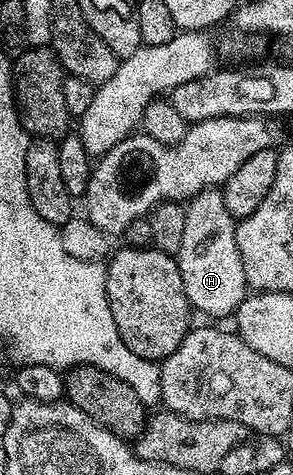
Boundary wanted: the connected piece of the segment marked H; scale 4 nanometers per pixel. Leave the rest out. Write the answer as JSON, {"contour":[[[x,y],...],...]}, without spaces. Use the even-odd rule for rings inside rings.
{"contour":[[[219,187],[203,188],[187,201],[184,213],[186,231],[182,234],[182,246],[174,255],[189,305],[204,316],[231,317],[250,292],[238,254],[237,217],[226,210],[224,193]]]}

